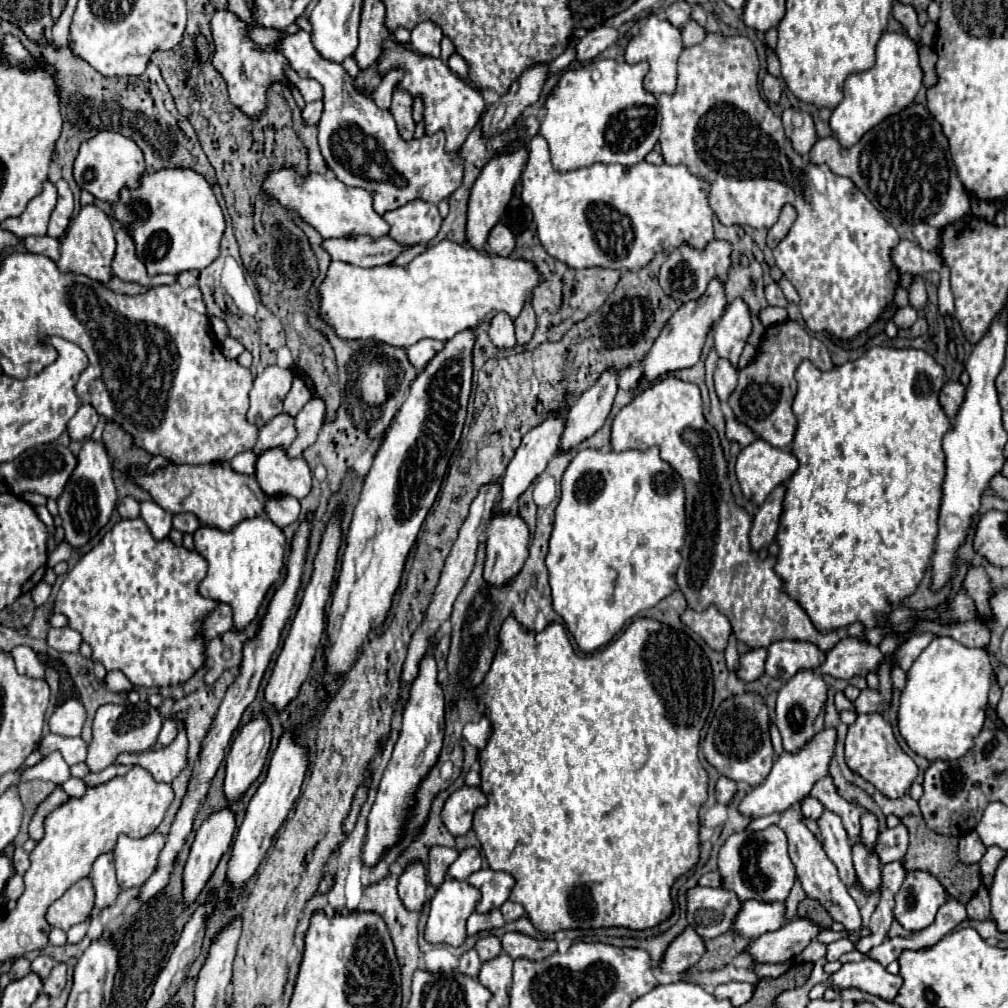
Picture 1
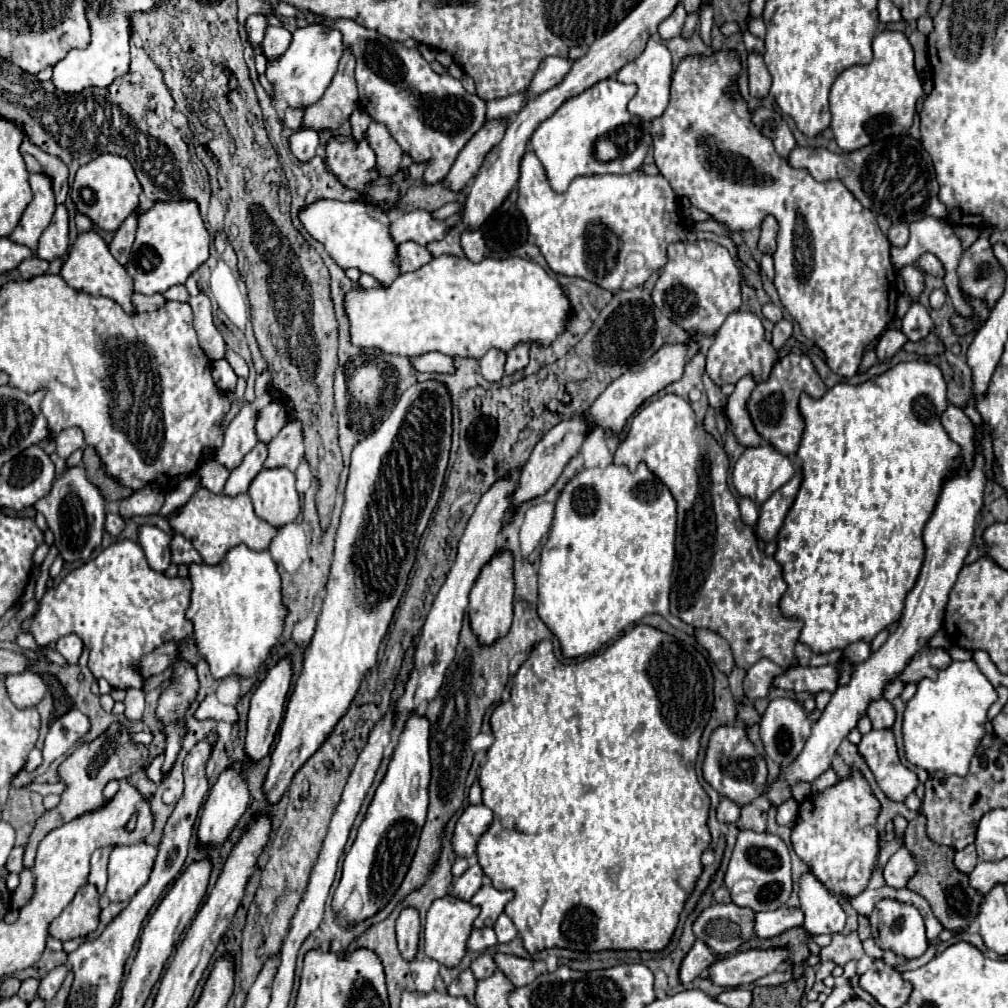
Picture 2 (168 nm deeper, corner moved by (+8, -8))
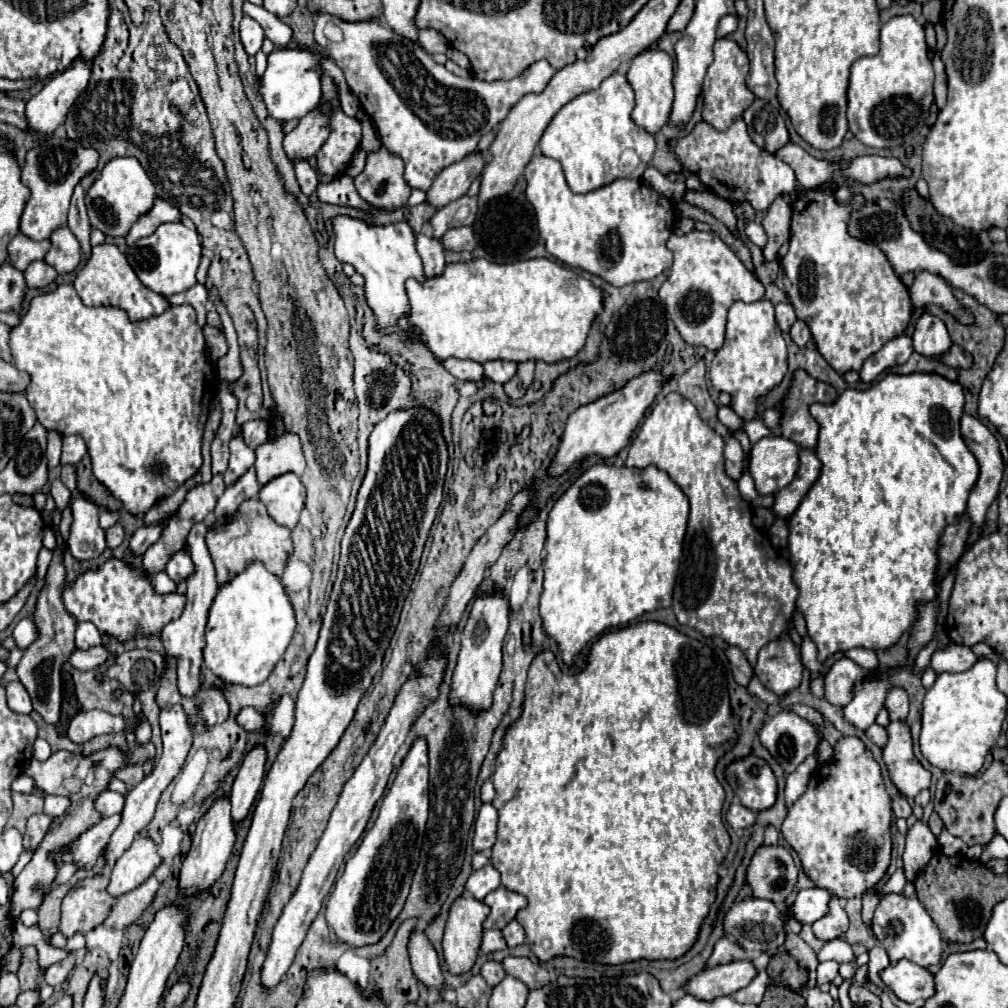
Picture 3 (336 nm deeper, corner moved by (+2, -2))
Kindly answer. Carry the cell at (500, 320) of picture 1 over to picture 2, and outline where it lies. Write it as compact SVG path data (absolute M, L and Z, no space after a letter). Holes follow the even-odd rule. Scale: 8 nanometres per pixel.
M490 349L482 359L480 359L480 373L488 383L498 383L504 375L504 363L506 363L506 353L498 349Z

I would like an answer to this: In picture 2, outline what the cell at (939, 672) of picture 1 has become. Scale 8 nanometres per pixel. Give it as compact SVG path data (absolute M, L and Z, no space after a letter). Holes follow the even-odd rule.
M972 659L954 661L948 669L938 671L934 679L922 679L904 711L906 759L928 773L944 771L946 775L964 777L976 747L986 735L986 713L996 699L996 689Z

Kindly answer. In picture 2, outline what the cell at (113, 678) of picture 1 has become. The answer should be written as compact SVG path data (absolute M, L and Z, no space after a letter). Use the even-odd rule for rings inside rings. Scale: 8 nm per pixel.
M128 689L124 699L124 715L130 721L140 721L144 713L144 693L140 689Z

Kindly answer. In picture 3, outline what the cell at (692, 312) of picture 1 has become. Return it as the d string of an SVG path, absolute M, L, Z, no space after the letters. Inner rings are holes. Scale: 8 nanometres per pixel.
M648 369L638 377L632 377L622 389L612 391L610 395L604 395L588 405L578 407L568 423L566 423L566 431L562 435L562 443L560 449L554 457L554 463L550 467L552 475L560 475L564 473L574 461L584 459L588 455L600 455L600 457L612 457L616 455L620 449L624 449L630 443L630 437L636 429L636 425L640 423L640 419L644 417L646 409L652 405L652 401L656 399L656 395L660 393L662 385L666 383L664 375L660 369Z

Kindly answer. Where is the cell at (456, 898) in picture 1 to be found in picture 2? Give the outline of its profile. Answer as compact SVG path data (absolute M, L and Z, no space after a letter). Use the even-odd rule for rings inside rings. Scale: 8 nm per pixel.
M446 895L438 901L432 903L428 917L426 917L426 925L424 925L424 951L428 957L436 959L440 965L446 967L456 967L462 957L466 955L466 941L472 933L472 923L478 917L480 909L474 907L468 901L462 901L454 895Z

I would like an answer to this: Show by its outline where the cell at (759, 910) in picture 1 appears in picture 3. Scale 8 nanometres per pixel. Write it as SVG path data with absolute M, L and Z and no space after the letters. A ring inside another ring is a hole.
M820 887L802 889L798 891L796 901L782 911L782 921L796 919L800 923L814 923L816 919L828 913L828 899L830 899L830 893L826 889L820 889Z

